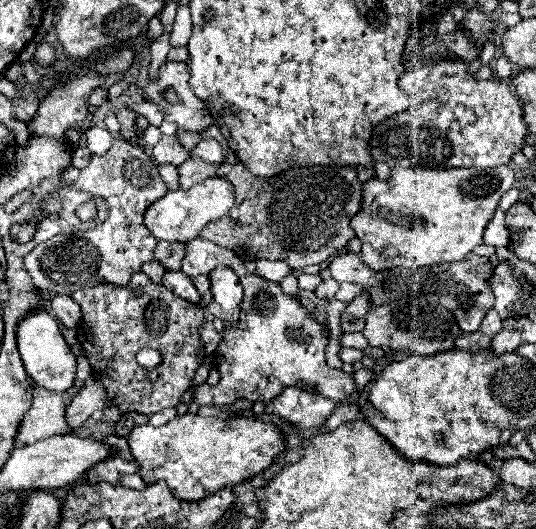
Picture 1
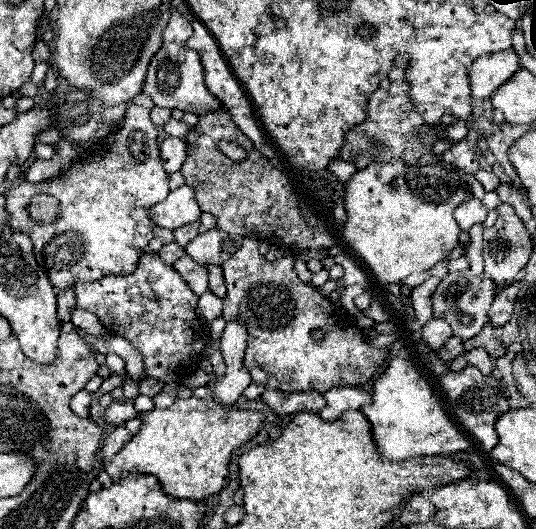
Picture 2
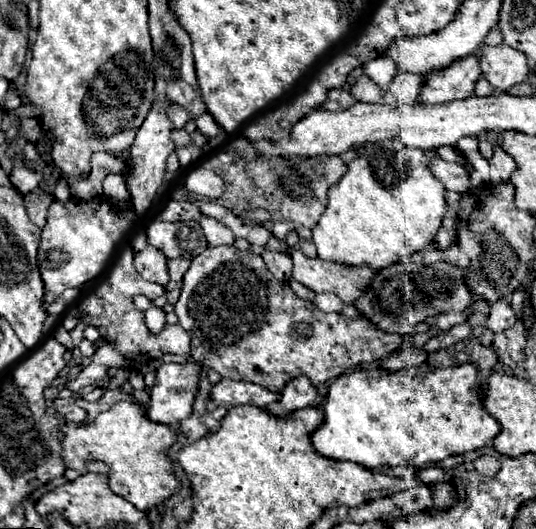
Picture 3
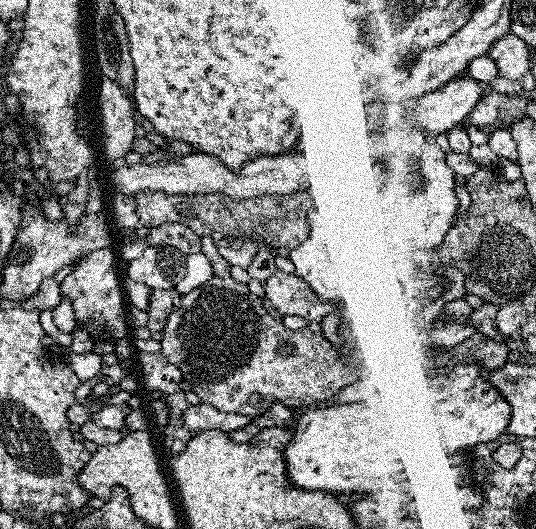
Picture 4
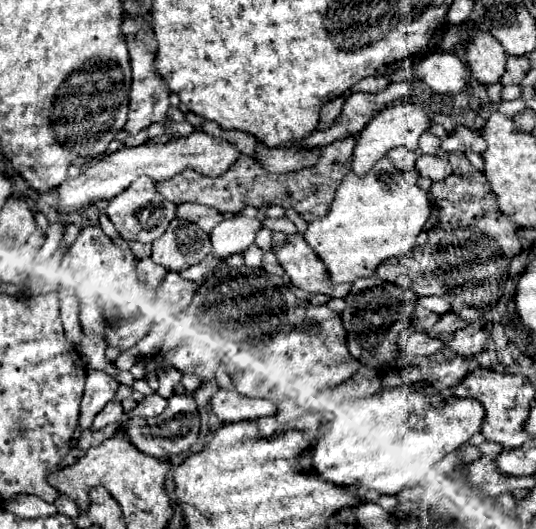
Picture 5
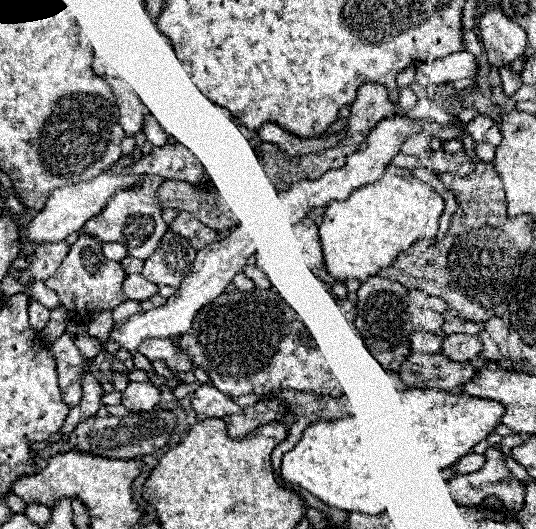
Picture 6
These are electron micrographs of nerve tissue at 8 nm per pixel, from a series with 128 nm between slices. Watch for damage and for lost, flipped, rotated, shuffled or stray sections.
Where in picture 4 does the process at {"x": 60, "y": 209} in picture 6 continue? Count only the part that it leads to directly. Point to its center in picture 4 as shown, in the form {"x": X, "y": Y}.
{"x": 202, "y": 173}

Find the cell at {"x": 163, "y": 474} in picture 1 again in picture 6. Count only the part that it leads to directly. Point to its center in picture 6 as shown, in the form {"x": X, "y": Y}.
{"x": 104, "y": 484}

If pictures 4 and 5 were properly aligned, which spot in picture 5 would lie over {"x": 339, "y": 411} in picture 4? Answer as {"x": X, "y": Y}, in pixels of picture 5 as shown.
{"x": 357, "y": 394}

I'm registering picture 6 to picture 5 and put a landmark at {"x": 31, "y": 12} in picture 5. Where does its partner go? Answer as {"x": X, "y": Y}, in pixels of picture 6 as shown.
{"x": 11, "y": 37}

